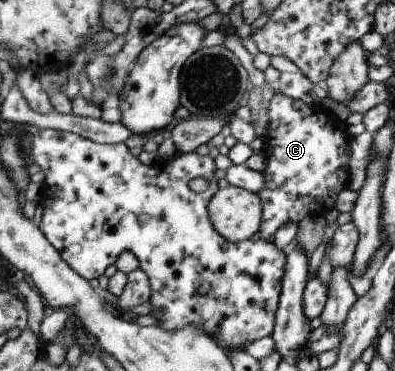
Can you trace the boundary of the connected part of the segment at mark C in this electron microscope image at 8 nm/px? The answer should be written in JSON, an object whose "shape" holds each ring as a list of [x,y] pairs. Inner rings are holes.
{"shape":[[[280,92],[276,93],[270,103],[270,130],[268,136],[265,136],[272,148],[272,156],[268,157],[268,166],[264,172],[266,188],[264,192],[260,192],[264,220],[259,230],[262,239],[269,241],[275,238],[282,224],[299,224],[304,218],[310,217],[310,214],[324,215],[328,210],[336,208],[340,192],[352,187],[349,169],[352,158],[350,136],[347,121],[343,121],[338,115]]]}

